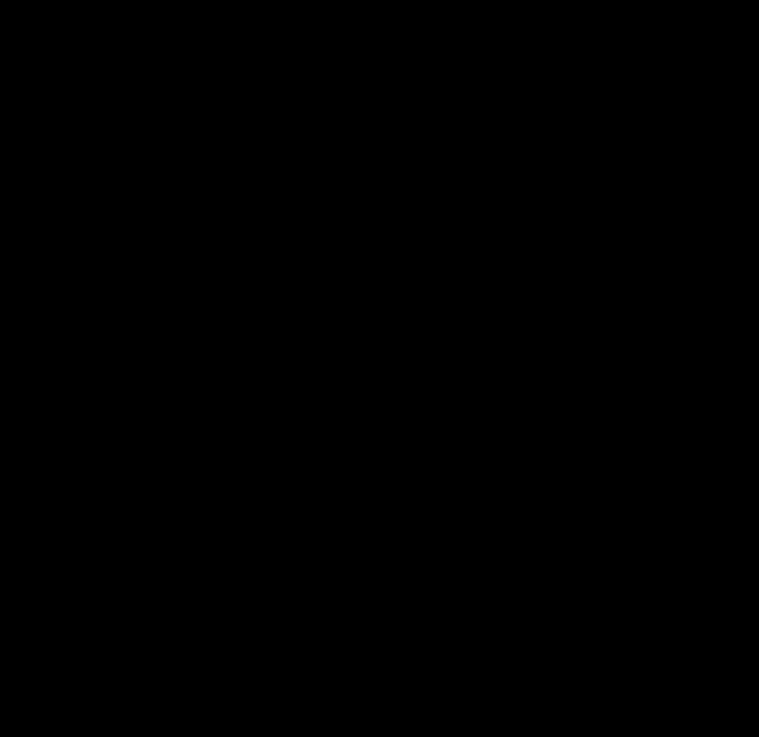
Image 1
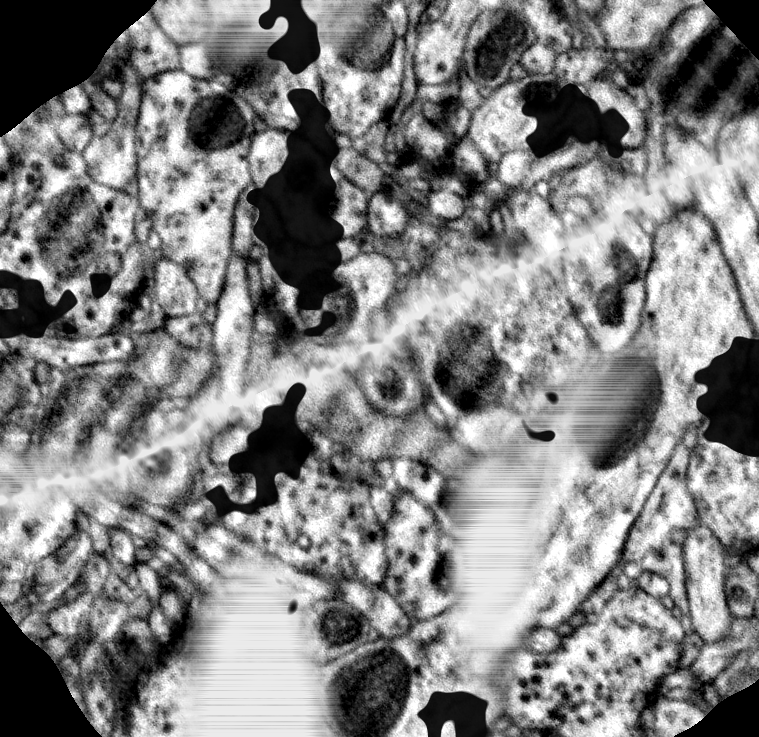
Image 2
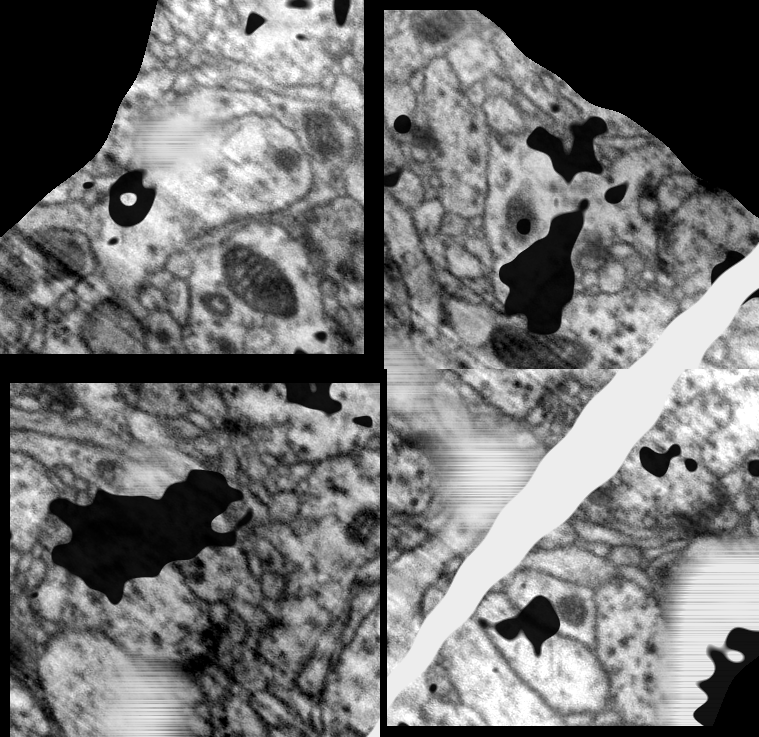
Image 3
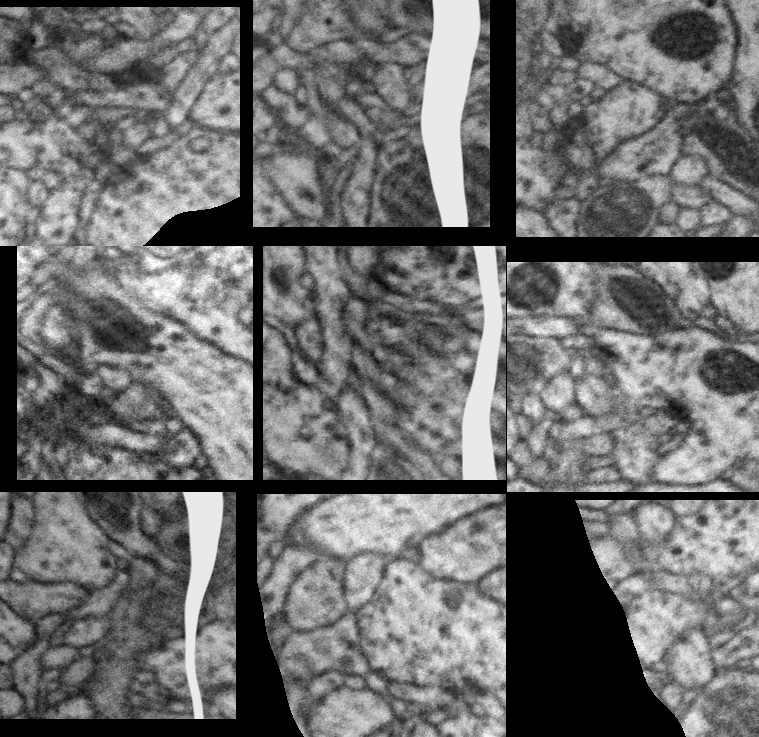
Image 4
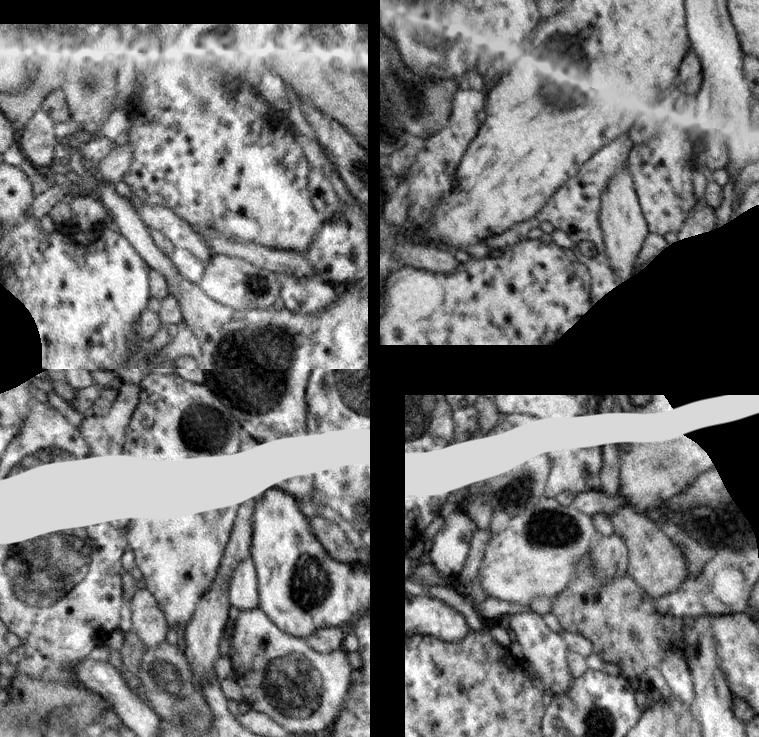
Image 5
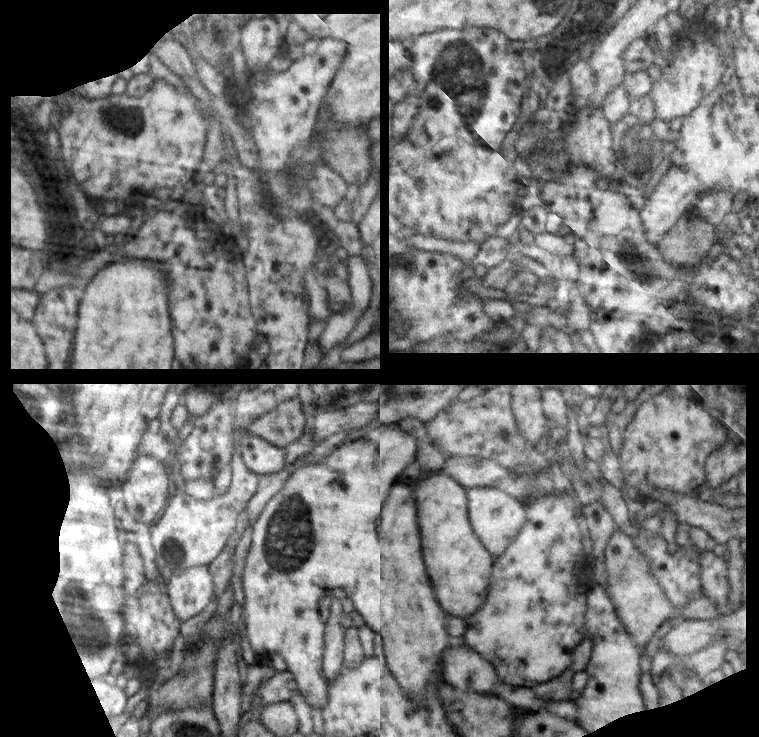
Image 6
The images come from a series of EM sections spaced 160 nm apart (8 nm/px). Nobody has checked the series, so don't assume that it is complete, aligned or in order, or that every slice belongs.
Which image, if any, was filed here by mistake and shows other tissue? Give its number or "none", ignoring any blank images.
none

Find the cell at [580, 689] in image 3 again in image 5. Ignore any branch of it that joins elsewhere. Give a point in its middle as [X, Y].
[300, 586]

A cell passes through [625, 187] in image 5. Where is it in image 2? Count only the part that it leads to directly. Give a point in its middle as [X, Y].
[711, 618]

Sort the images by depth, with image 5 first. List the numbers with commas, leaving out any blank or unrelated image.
5, 2, 4, 6, 3

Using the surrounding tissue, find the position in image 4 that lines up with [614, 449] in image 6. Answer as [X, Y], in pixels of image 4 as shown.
[59, 678]

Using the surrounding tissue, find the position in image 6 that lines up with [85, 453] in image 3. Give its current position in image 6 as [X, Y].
[240, 162]

